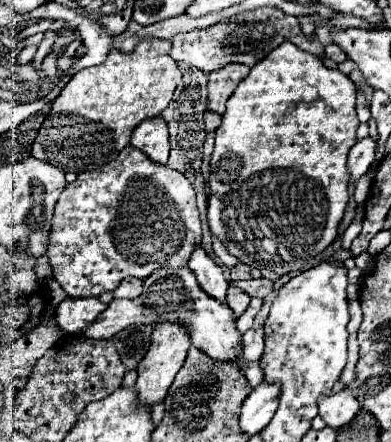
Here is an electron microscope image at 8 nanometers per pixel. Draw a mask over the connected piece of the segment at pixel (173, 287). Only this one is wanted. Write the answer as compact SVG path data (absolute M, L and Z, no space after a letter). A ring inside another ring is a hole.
M161 268L155 270L145 280L145 290L139 298L129 300L129 302L111 302L103 314L97 316L97 320L85 328L85 336L93 340L109 340L117 332L125 330L127 326L133 324L159 324L159 322L179 322L189 326L191 342L195 348L205 352L209 358L217 362L231 362L235 364L241 356L241 334L237 332L235 326L235 314L229 306L223 306L221 302L215 302L215 298L207 298L203 290L199 290L199 284L195 282L195 276L187 268L171 270L171 268Z

